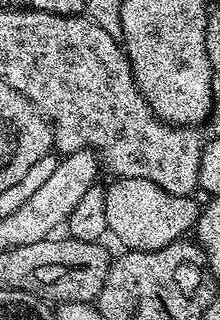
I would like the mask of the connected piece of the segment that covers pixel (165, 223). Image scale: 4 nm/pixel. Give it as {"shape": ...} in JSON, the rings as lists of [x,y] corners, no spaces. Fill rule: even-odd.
{"shape":[[[122,177],[108,185],[105,195],[107,230],[127,250],[154,251],[183,240],[197,228],[201,204],[193,196],[176,196],[148,179]]]}

